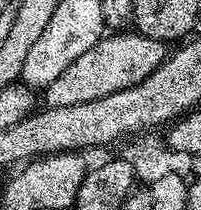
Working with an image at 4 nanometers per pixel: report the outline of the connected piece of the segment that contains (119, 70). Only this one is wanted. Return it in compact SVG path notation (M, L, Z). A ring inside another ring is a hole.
M124 30L120 33L106 34L96 42L95 46L78 56L74 63L58 76L58 80L52 81L48 87L45 87L44 98L42 94L43 103L46 108L70 107L72 104L102 99L112 92L141 83L146 76L150 76L154 68L161 66L167 55L167 43L137 31Z

